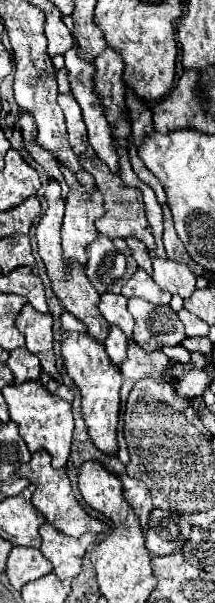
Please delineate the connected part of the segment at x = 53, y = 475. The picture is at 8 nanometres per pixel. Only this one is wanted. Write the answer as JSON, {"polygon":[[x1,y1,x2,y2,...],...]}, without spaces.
{"polygon":[[45,449,33,453,31,461,25,463,25,465,21,465,17,469,17,475,29,479,37,487,35,493,33,493,33,497,31,497,31,503,35,505,37,511,43,513,43,517,47,519,47,523,51,523,59,533,69,535,69,537,81,537,87,531,91,531,91,533,103,533,107,529,105,523,89,517,87,511,77,503,77,499,75,499,75,495,71,491,71,483,67,479,65,469,53,469,51,467,51,455]]}

